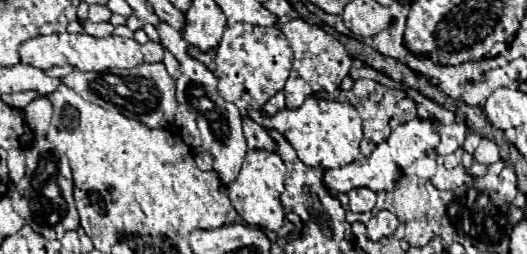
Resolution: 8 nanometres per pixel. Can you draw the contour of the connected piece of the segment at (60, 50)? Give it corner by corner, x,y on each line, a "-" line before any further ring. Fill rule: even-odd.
54,33
54,35
40,35
34,37
20,47
20,59
28,65
48,71
54,65
72,65
80,71
102,71
102,69
130,69
142,63
140,47
134,39
124,39
118,35
110,35
104,39
86,35
86,33

